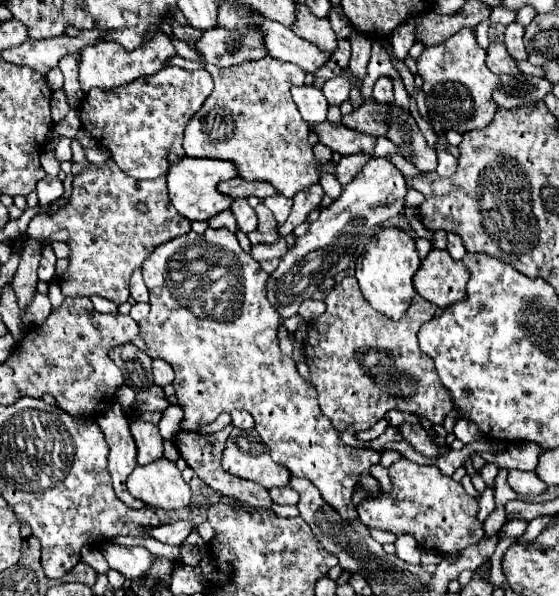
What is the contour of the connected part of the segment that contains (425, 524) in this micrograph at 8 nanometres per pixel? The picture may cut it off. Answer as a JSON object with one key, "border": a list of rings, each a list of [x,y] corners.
{"border":[[[401,458],[389,468],[389,478],[393,490],[357,504],[359,520],[367,528],[387,530],[395,536],[411,534],[421,548],[439,550],[439,554],[463,550],[485,536],[483,522],[477,518],[479,500],[469,496],[459,482],[441,474],[437,466],[417,466]]]}

